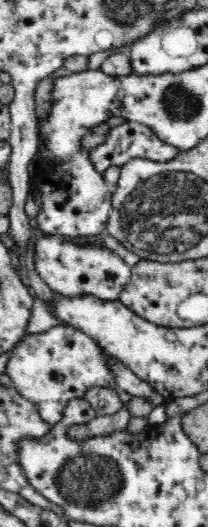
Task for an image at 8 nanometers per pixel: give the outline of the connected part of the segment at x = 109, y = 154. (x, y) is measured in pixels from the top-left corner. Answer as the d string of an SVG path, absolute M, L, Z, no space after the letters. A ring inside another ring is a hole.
M123 122L115 128L109 128L107 136L105 136L105 142L89 152L89 160L93 164L93 170L99 176L105 176L105 172L109 168L127 166L127 162L131 162L131 158L145 158L145 160L151 160L151 162L171 162L177 156L179 156L177 148L173 148L169 144L163 144L153 130L149 130L147 126L143 126L139 122Z

